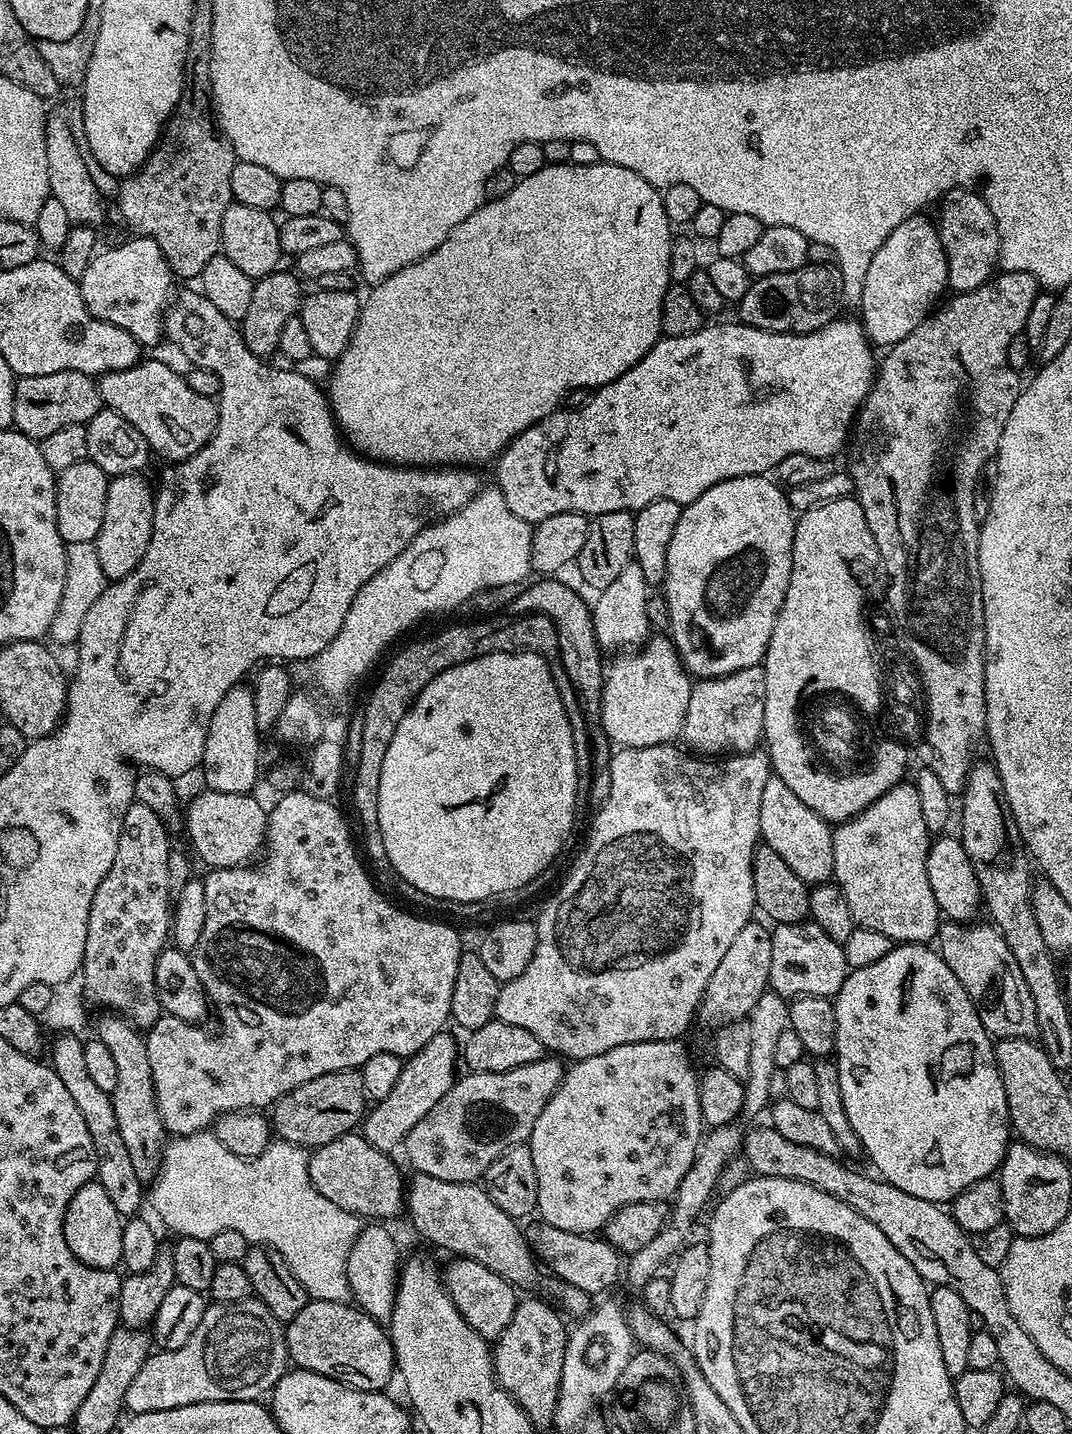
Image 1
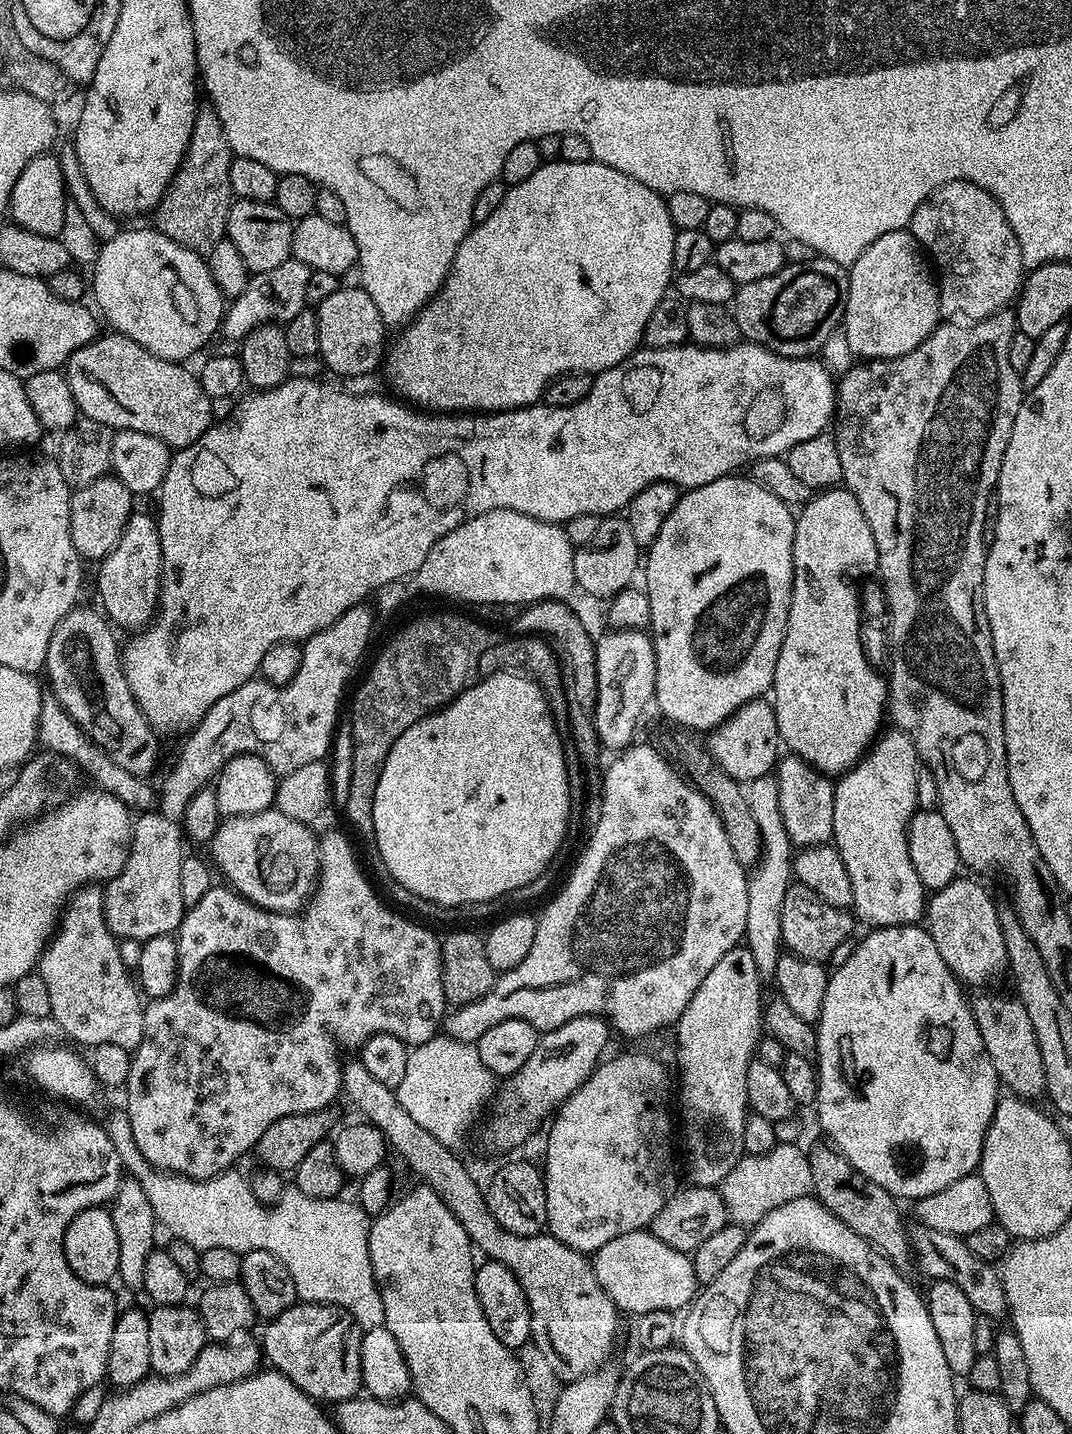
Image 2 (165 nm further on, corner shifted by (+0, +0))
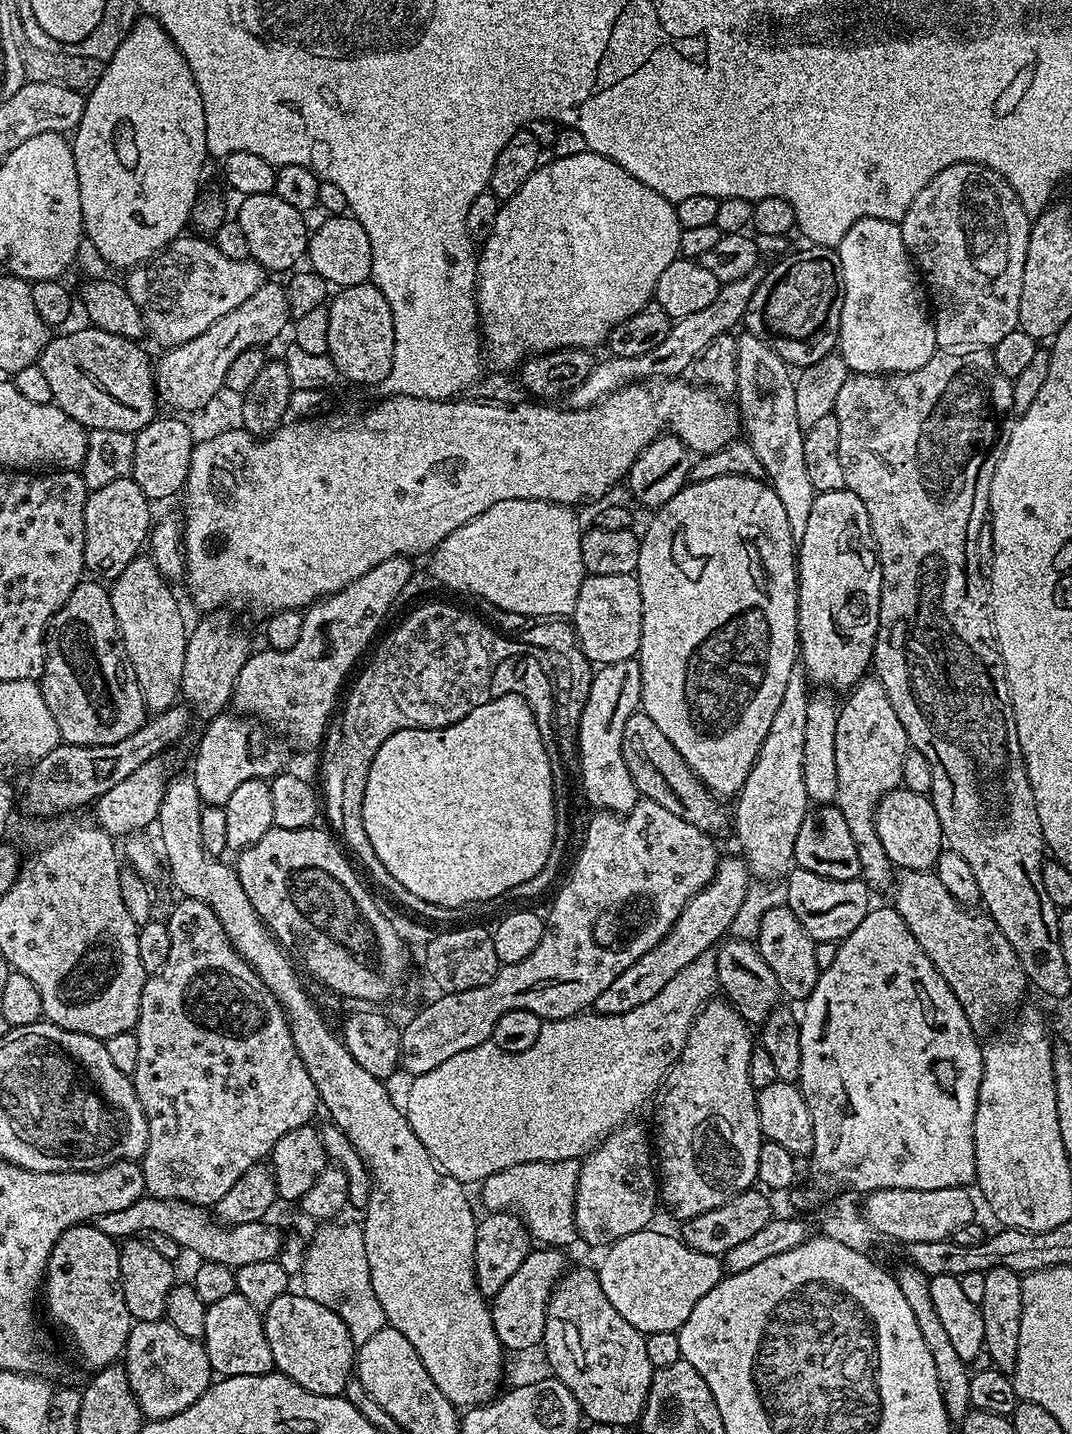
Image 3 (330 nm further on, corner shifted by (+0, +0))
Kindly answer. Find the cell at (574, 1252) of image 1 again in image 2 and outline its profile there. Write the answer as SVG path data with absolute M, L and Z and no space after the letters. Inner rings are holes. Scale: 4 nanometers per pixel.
M645 1229L622 1234L606 1242L593 1255L592 1261L595 1276L607 1296L616 1303L619 1311L630 1312L632 1316L656 1309L679 1311L680 1307L687 1307L698 1292L699 1284L691 1257L667 1246Z

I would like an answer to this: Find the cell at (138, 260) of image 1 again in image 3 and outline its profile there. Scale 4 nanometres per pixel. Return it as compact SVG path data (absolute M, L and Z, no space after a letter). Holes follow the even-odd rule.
M196 234L188 235L177 236L164 251L143 264L137 264L127 273L126 287L130 298L134 298L134 306L138 306L142 314L147 335L164 344L165 349L190 342L190 338L198 338L198 334L214 326L218 318L230 314L230 310L238 310L238 306L242 306L242 302L246 302L246 298L250 298L250 294L254 294L254 290L266 282L266 273L255 260L226 258L226 254L222 254L222 250L218 250L211 239Z

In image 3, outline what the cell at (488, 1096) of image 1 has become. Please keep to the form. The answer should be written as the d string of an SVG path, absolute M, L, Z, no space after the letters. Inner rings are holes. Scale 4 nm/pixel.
M739 855L728 856L719 861L716 865L716 873L711 882L682 910L682 914L674 922L674 926L661 938L658 946L654 946L638 962L626 966L598 998L594 998L592 1008L595 1015L605 1016L606 1014L626 1014L634 1006L643 1006L650 1002L654 994L658 994L682 970L682 966L690 966L694 958L703 952L711 952L729 935L729 928L734 922L734 916L741 909L743 898L746 896L750 883L750 871L748 865Z

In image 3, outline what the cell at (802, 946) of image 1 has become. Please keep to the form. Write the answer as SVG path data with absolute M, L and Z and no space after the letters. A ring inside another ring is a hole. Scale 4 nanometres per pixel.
M796 866L787 873L786 881L788 908L794 910L794 918L802 922L802 930L806 930L806 934L810 934L810 938L817 942L844 940L850 934L854 934L854 930L858 930L858 922L862 922L862 918L866 918L870 911L870 889L863 879L831 880L822 878L822 874L814 874L810 870Z

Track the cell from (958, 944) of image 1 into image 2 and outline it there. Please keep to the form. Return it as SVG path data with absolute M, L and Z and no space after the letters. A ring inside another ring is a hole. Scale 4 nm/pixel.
M963 878L951 880L927 897L926 927L930 938L934 938L938 954L942 954L942 962L965 985L980 984L1005 971L1006 942L1002 942L997 907L997 901L992 901L991 894L978 881Z

